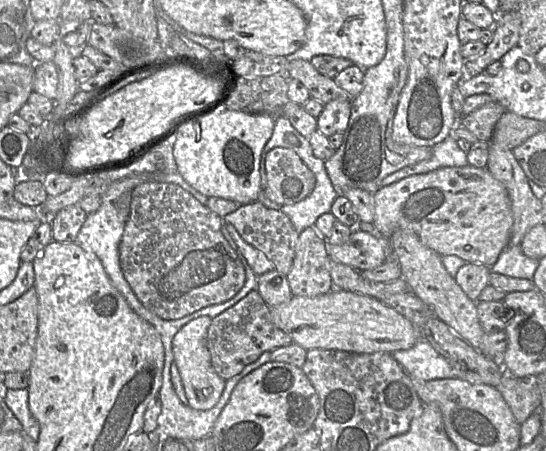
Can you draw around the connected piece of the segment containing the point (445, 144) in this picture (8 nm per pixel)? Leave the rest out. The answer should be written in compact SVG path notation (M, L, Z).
M454 134L434 145L432 156L414 165L406 166L388 176L381 182L381 188L415 174L427 173L443 167L464 167L469 165L467 152L461 150Z

